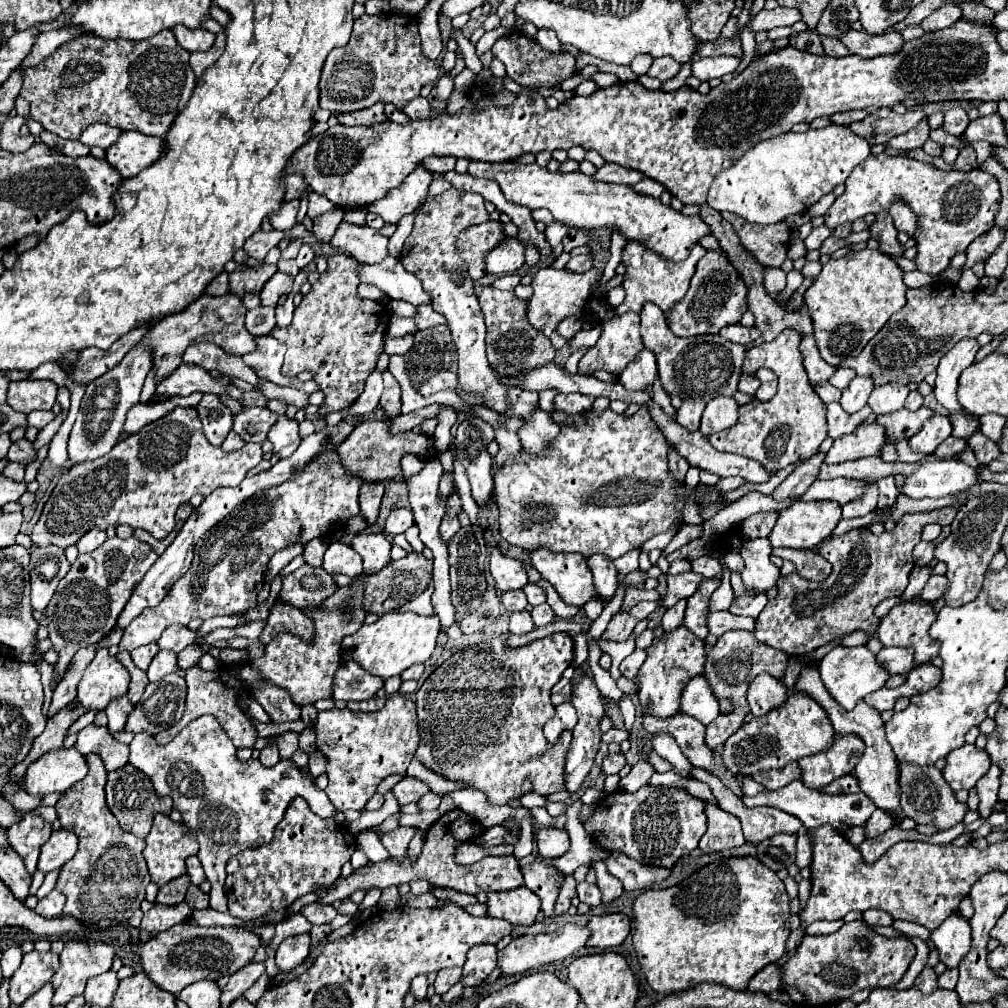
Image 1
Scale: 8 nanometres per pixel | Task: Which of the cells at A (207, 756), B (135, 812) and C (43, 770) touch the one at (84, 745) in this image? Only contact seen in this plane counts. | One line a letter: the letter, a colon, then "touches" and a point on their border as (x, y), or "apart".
A: touches (129, 753)
B: touches (118, 768)
C: touches (78, 750)

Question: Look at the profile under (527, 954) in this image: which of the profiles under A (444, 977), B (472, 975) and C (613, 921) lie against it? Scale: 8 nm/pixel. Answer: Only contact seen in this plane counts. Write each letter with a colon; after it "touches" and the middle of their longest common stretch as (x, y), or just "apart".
A: apart
B: touches (497, 958)
C: touches (590, 934)

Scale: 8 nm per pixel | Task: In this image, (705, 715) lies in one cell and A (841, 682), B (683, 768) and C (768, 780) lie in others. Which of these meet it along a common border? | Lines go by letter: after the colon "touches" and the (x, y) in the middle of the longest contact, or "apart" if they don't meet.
A: apart
B: apart
C: apart

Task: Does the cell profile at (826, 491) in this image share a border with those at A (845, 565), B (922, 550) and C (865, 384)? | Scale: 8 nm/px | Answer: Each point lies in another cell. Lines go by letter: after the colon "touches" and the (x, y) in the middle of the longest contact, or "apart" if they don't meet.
A: apart
B: apart
C: apart

